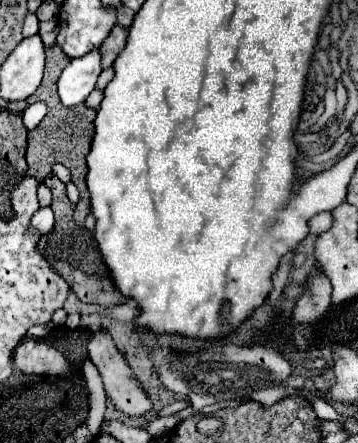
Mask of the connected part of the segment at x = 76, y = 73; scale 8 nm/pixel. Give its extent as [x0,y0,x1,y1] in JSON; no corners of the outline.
[58,50,100,106]

